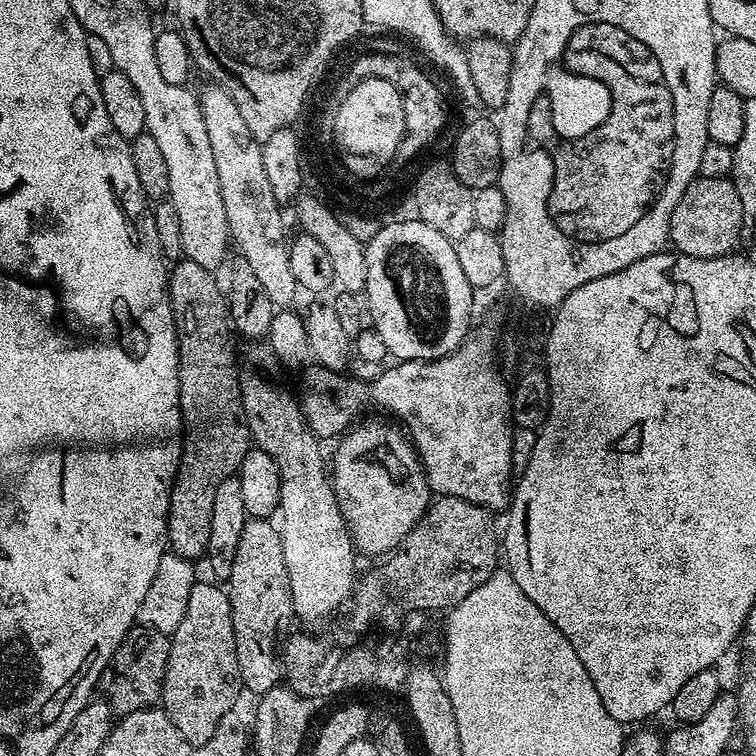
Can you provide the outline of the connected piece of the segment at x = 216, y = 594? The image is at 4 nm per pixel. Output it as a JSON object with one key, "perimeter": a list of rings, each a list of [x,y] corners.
{"perimeter":[[[197,582],[190,590],[186,614],[178,630],[170,634],[170,654],[164,671],[162,707],[174,722],[178,734],[194,745],[208,744],[218,722],[236,705],[238,662],[234,642],[234,622],[227,591],[219,583]]]}

